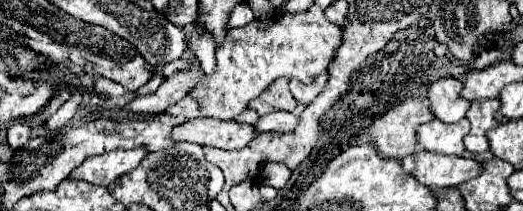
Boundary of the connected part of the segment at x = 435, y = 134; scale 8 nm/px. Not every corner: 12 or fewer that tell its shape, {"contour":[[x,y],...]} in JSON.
{"contour":[[469,121],[417,127],[421,149],[463,155]]}

